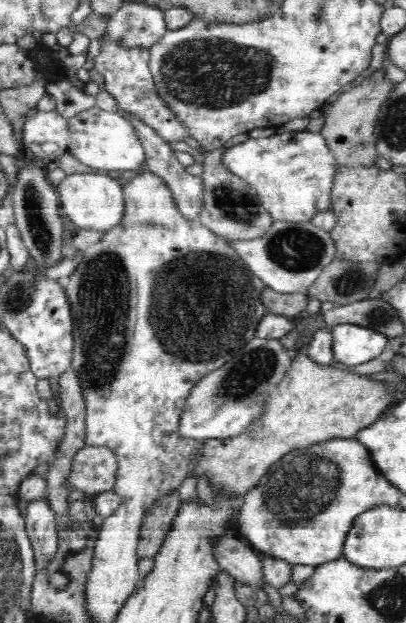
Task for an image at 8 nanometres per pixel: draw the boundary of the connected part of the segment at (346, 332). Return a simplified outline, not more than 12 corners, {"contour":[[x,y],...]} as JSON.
{"contour":[[345,323],[334,330],[334,360],[348,366],[379,358],[388,336]]}

